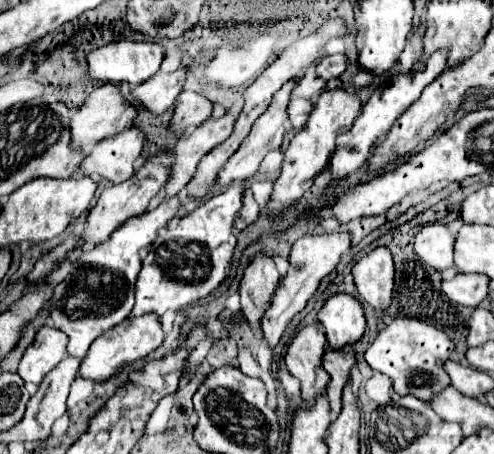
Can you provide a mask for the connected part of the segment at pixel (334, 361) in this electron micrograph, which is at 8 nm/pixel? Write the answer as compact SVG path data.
M351 344L341 350L333 350L327 346L323 354L323 368L331 376L331 382L325 396L329 400L333 414L339 414L341 410L341 390L349 380L349 370L353 368L353 364L355 364L355 352Z

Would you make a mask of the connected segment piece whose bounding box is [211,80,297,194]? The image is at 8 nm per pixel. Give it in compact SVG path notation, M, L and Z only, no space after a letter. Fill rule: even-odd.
M289 80L289 82L285 82L283 88L281 88L281 92L277 92L277 94L273 96L273 102L269 104L267 112L263 112L263 116L255 120L255 124L253 124L249 136L241 142L239 150L237 150L237 152L227 160L227 164L223 166L223 170L221 170L221 174L219 174L219 180L217 180L215 188L211 190L211 194L213 194L219 186L223 186L223 184L227 184L227 182L231 182L231 180L247 180L247 178L255 176L255 174L259 172L259 166L261 166L263 158L265 158L271 150L279 150L279 148L281 148L283 138L285 138L285 132L287 132L287 128L285 128L287 106L289 106L291 90L295 88L295 84L297 84L297 80Z

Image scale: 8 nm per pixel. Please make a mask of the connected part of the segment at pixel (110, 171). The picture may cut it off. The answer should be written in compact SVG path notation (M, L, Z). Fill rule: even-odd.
M129 126L123 132L101 140L83 160L81 170L87 176L101 176L113 182L123 182L133 176L133 162L141 156L145 134L139 126Z

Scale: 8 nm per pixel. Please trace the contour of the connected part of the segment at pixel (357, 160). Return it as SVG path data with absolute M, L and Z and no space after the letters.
M441 50L441 52L433 52L433 56L427 58L427 64L425 64L425 70L409 70L409 72L399 72L389 84L385 84L381 88L381 96L377 98L377 92L367 100L367 104L363 106L359 118L355 120L353 128L345 134L341 134L337 138L337 150L331 158L331 174L333 174L333 182L337 182L339 178L343 176L349 176L351 172L355 172L369 156L369 148L371 144L381 136L381 134L387 134L393 126L393 122L421 96L421 90L431 84L443 70L447 70L447 58L449 58L449 52L447 50Z

